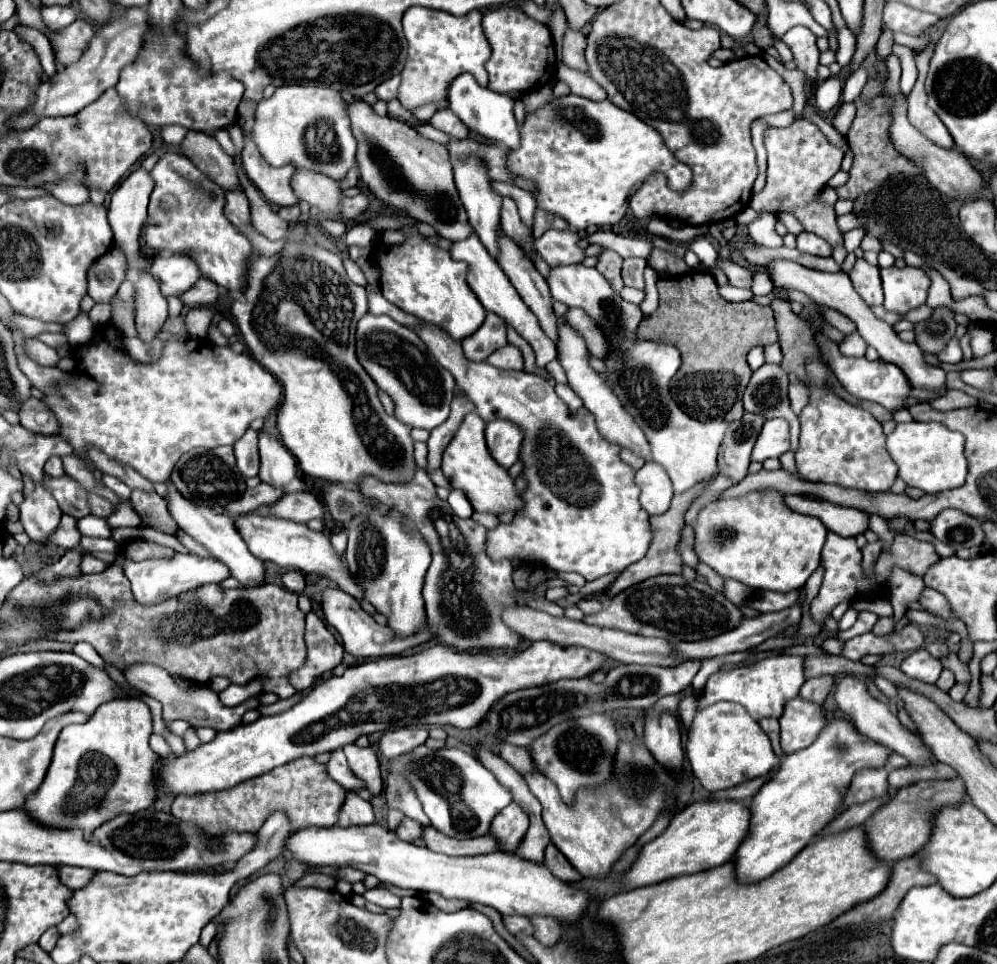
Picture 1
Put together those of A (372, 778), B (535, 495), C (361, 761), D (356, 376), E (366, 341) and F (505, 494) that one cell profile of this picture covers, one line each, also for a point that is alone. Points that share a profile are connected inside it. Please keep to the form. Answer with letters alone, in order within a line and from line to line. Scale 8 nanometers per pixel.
A C
B
D
E
F

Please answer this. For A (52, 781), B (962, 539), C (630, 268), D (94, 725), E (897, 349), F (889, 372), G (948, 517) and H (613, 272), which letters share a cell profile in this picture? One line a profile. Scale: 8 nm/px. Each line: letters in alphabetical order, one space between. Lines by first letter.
A D
B G
C
E
F
H

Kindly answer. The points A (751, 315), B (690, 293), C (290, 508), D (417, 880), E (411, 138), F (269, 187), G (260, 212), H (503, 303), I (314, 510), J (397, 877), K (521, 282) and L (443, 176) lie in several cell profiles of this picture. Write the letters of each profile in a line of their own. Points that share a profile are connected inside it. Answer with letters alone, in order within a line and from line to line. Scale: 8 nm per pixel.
A B
C I
D J
E L
F
G
H
K

